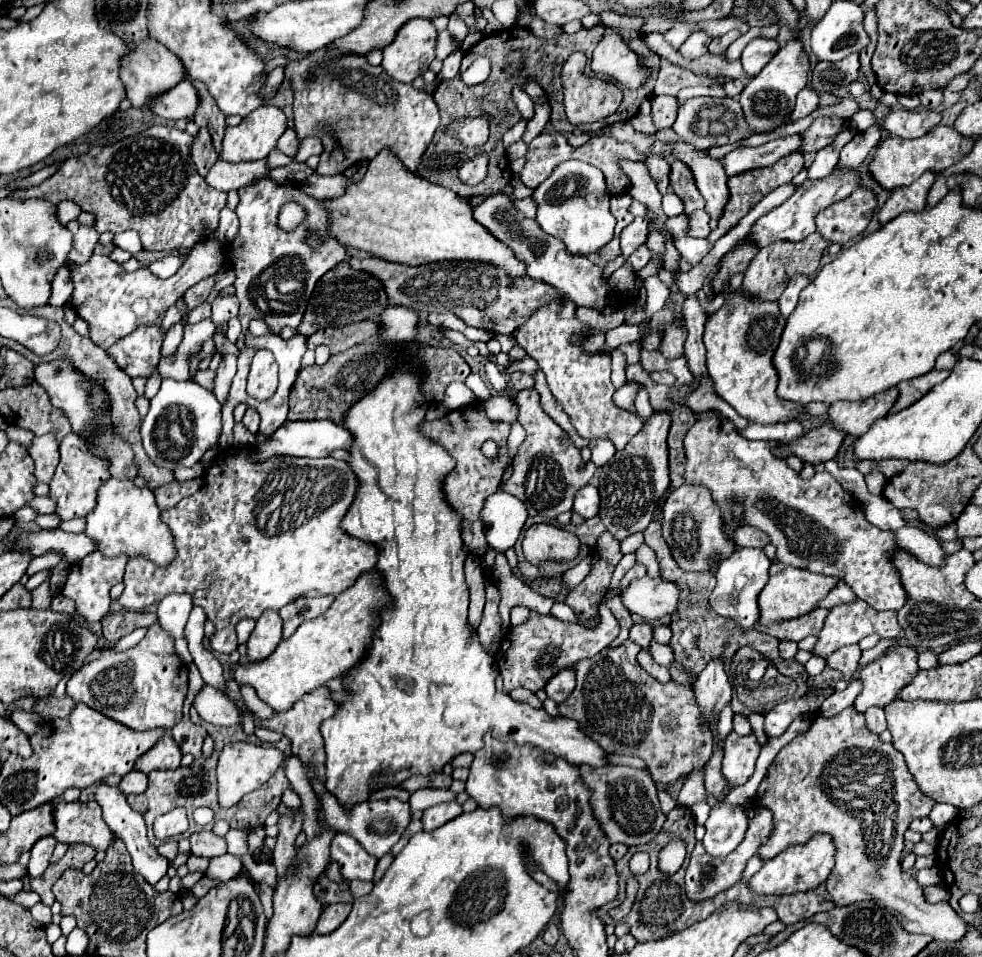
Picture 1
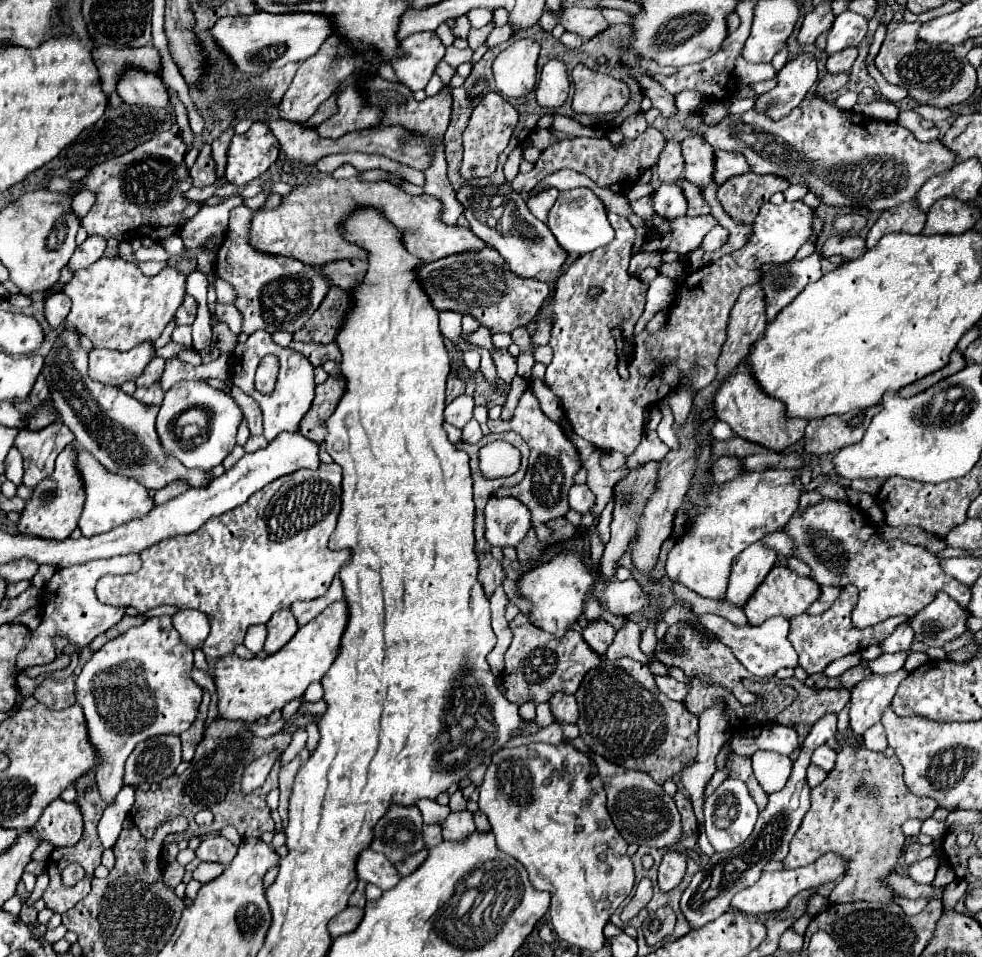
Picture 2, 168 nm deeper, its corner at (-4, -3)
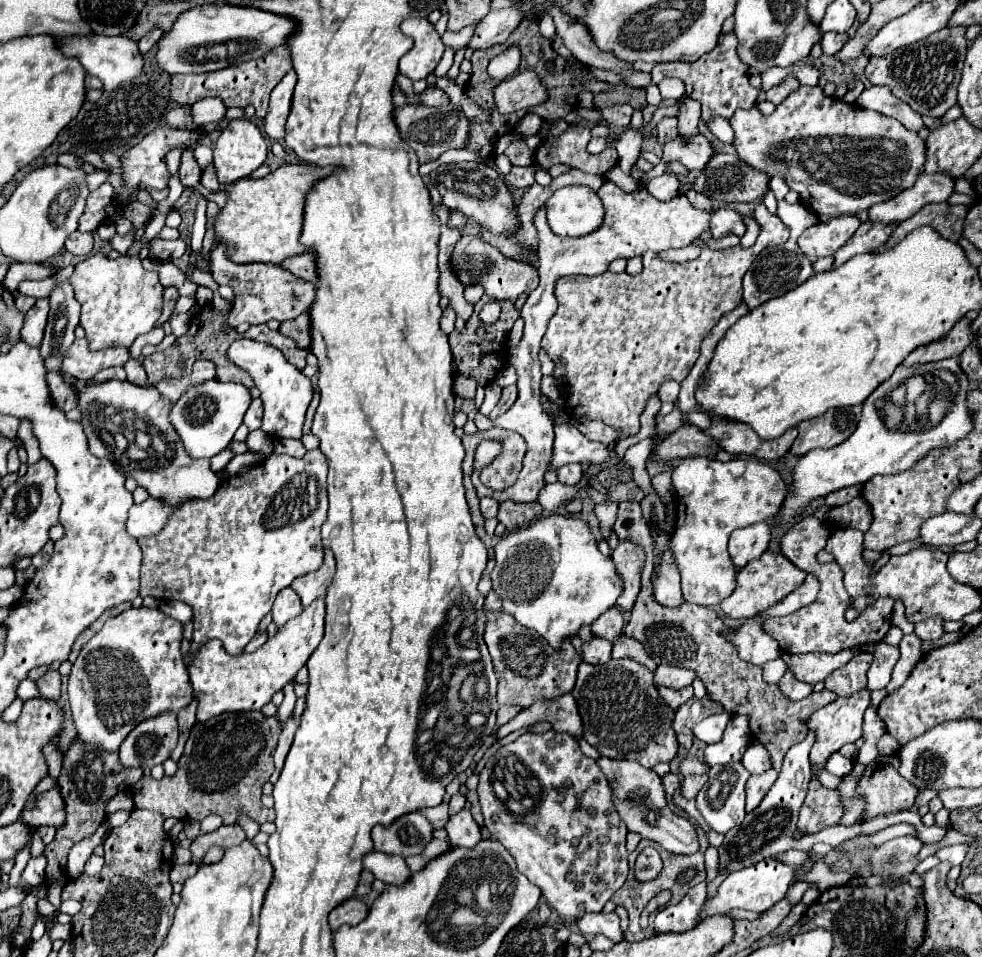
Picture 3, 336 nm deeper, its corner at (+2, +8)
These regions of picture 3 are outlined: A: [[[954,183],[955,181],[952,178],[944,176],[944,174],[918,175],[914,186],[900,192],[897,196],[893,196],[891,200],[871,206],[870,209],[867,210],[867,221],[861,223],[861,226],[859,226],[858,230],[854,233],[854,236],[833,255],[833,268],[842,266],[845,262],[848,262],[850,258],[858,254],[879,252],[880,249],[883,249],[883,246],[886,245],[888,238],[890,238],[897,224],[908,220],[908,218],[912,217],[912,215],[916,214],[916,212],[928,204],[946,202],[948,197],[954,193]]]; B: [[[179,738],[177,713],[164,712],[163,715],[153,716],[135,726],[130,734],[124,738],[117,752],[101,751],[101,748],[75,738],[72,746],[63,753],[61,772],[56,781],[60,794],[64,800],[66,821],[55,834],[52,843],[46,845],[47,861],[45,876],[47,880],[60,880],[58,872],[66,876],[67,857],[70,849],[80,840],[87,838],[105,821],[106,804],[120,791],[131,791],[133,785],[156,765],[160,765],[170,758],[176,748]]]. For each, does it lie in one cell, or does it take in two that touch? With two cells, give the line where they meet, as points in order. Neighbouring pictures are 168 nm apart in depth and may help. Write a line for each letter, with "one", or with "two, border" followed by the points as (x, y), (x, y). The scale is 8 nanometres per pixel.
A: two, border (867, 221), (872, 223), (893, 223), (895, 225)
B: two, border (119, 751), (119, 760), (126, 767), (140, 767), (143, 770)

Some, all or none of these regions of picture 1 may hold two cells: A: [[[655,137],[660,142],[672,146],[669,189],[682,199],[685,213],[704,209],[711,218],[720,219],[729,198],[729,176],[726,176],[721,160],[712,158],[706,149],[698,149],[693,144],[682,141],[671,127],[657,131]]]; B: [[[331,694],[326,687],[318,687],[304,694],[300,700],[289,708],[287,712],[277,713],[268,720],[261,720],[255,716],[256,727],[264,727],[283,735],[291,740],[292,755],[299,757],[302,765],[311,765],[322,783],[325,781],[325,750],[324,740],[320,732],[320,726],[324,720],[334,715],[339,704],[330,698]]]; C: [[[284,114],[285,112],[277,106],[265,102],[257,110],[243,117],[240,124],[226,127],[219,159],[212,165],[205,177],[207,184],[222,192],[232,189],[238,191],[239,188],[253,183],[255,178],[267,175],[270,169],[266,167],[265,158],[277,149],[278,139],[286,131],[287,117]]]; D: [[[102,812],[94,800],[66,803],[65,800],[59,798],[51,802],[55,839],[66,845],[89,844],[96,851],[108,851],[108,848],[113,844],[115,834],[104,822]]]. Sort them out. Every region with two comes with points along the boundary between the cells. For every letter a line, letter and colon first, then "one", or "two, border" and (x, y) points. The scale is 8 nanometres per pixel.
A: two, border (671, 160), (680, 160), (689, 169), (695, 186), (704, 201), (704, 208)
B: one
C: two, border (218, 159), (234, 163), (249, 162), (255, 159), (264, 160)
D: one

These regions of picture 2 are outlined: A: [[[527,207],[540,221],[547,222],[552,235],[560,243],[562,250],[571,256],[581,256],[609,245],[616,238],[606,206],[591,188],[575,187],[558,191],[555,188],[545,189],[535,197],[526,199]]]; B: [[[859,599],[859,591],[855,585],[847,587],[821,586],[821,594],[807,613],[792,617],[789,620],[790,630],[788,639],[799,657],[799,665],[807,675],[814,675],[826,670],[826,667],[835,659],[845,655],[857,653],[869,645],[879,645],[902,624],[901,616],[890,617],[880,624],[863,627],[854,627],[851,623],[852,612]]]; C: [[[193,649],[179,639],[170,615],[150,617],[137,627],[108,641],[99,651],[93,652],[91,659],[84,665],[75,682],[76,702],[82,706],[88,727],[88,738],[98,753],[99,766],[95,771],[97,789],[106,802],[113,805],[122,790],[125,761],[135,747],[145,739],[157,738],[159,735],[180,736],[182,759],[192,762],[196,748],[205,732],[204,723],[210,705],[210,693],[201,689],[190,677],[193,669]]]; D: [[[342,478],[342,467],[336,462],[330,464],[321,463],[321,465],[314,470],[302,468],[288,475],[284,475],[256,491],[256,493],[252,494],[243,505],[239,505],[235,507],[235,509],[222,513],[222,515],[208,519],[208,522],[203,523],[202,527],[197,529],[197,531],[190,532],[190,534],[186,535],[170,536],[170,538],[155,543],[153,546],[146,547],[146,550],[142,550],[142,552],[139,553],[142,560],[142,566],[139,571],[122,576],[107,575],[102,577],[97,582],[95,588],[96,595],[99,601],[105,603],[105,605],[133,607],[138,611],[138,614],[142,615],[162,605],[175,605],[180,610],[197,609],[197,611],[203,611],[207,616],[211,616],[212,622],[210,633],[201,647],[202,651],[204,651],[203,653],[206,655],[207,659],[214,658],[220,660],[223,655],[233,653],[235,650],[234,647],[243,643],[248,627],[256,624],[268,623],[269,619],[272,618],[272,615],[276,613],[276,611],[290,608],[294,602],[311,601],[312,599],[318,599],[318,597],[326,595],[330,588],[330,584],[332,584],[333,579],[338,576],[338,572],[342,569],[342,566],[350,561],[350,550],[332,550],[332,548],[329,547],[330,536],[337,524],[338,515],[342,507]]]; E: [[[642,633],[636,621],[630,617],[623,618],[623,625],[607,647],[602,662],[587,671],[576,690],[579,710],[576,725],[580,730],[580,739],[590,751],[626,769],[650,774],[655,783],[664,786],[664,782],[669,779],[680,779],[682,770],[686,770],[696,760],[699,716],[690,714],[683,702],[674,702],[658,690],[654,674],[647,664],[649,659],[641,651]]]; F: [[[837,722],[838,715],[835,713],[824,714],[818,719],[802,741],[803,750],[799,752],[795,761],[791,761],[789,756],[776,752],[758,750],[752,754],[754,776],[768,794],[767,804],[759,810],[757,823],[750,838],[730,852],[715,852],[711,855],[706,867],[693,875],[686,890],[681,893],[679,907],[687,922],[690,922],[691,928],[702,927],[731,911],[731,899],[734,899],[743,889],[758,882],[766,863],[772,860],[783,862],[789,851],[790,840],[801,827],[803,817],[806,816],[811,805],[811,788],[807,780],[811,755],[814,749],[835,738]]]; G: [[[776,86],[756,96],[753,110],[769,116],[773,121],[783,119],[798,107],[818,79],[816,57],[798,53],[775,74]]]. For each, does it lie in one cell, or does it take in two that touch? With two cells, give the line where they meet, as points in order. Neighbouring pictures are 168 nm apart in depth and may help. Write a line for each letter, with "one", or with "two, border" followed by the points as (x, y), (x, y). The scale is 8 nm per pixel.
A: two, border (559, 191), (546, 215), (547, 221)
B: two, border (841, 588), (839, 595), (825, 611), (815, 615), (807, 612)
C: two, border (203, 690), (194, 719), (189, 727), (179, 735)
D: one
E: two, border (604, 657), (613, 660), (621, 656), (630, 656), (646, 664)
F: two, border (793, 761), (790, 774), (781, 789), (768, 794)
G: one

